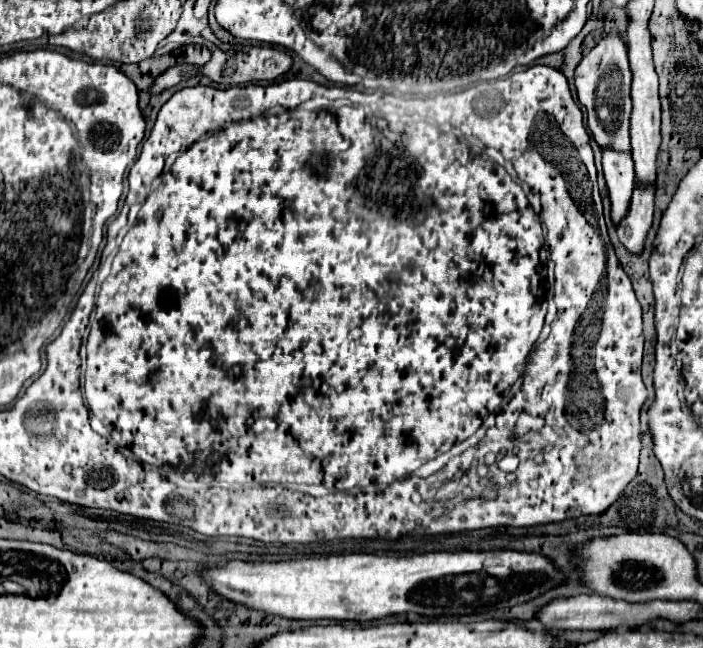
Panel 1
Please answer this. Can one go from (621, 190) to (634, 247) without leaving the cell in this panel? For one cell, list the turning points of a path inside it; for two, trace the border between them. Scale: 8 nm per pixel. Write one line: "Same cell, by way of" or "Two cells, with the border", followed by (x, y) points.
Two cells, with the border (617, 228), (619, 228), (619, 225), (622, 224), (622, 222), (627, 218), (627, 213), (630, 213), (631, 199), (634, 193), (635, 185), (637, 183)

